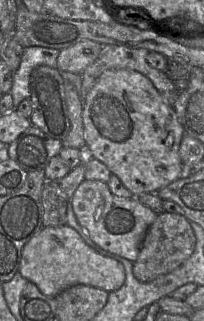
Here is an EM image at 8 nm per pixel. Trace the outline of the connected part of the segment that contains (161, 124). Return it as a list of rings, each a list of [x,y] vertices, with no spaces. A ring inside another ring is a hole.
[[[129,69],[107,70],[83,99],[84,137],[93,158],[107,166],[136,196],[156,193],[181,178],[179,147],[184,130],[153,83]]]

